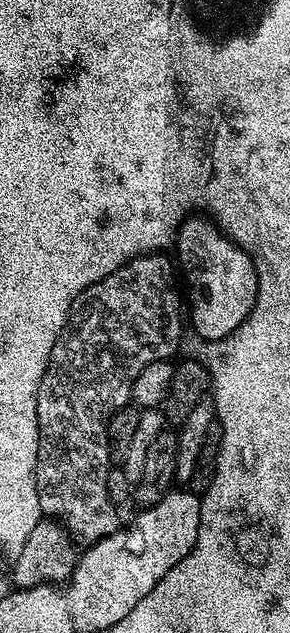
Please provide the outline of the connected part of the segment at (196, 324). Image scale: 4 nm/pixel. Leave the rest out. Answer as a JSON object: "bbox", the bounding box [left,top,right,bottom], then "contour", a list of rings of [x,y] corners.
{"bbox":[177,217,257,341],"contour":[[[207,217],[183,220],[177,236],[178,247],[177,267],[182,282],[183,279],[187,282],[186,306],[187,303],[191,306],[190,330],[192,327],[203,341],[232,335],[255,308],[257,275],[251,259]]]}

